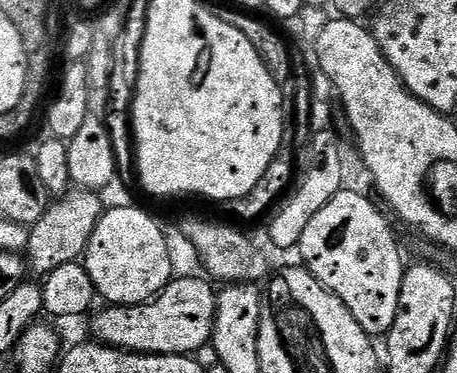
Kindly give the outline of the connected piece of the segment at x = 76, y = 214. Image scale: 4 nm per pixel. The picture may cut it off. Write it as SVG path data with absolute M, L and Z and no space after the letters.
M70 190L50 203L43 218L29 228L29 241L24 255L30 273L38 272L38 277L44 278L51 270L78 263L84 257L85 247L91 242L91 234L101 220L101 198L98 193L88 190Z

